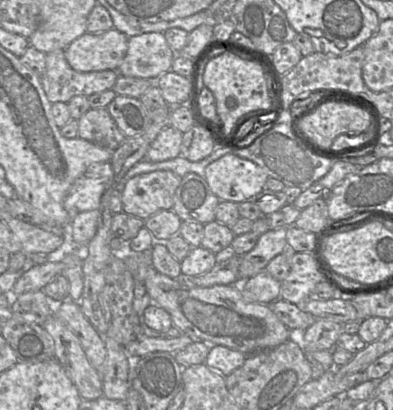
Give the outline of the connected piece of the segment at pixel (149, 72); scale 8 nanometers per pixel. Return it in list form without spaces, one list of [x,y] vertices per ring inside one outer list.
[[[149,32],[130,37],[126,55],[117,72],[126,77],[155,81],[171,70],[176,55],[164,33]]]

